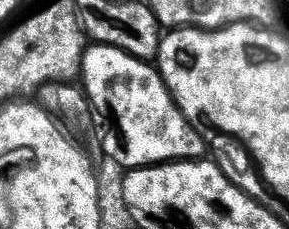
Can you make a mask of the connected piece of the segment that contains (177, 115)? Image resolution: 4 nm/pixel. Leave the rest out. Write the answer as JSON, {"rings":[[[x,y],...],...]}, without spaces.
{"rings":[[[90,45],[82,59],[81,82],[86,82],[84,95],[93,110],[106,115],[110,128],[102,147],[110,159],[125,169],[153,167],[175,161],[198,161],[203,158],[206,143],[195,124],[178,108],[157,66],[138,59],[115,47]]]}

